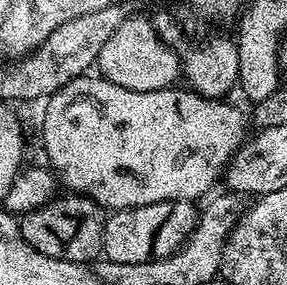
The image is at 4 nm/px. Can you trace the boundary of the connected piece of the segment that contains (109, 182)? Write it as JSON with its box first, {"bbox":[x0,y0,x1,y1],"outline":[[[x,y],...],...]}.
{"bbox":[42,74,248,210],"outline":[[[87,74],[84,76],[78,76],[72,82],[68,82],[65,84],[59,92],[55,92],[53,96],[49,97],[45,101],[44,107],[46,107],[46,113],[42,116],[42,148],[46,151],[46,156],[50,161],[48,161],[49,167],[53,169],[56,173],[61,187],[63,189],[69,190],[71,193],[80,195],[80,196],[88,196],[91,200],[96,201],[96,203],[101,206],[101,208],[105,208],[107,210],[121,210],[123,208],[143,208],[144,206],[148,206],[149,204],[155,204],[156,202],[164,202],[165,200],[188,200],[191,202],[198,202],[198,199],[201,198],[202,195],[205,194],[206,191],[209,190],[210,187],[214,184],[214,179],[221,177],[223,173],[225,173],[226,166],[229,164],[230,159],[236,155],[239,148],[242,147],[244,141],[247,139],[248,131],[246,132],[246,124],[248,128],[248,120],[242,117],[242,112],[238,108],[233,108],[232,105],[226,104],[225,99],[219,98],[213,100],[212,98],[208,98],[207,96],[201,96],[199,92],[195,92],[191,90],[189,87],[181,86],[182,88],[178,88],[179,86],[171,86],[168,88],[161,88],[160,90],[148,90],[147,92],[137,92],[136,90],[128,90],[124,86],[116,86],[112,82],[108,82],[107,80],[103,80],[101,75],[98,74]]]}

